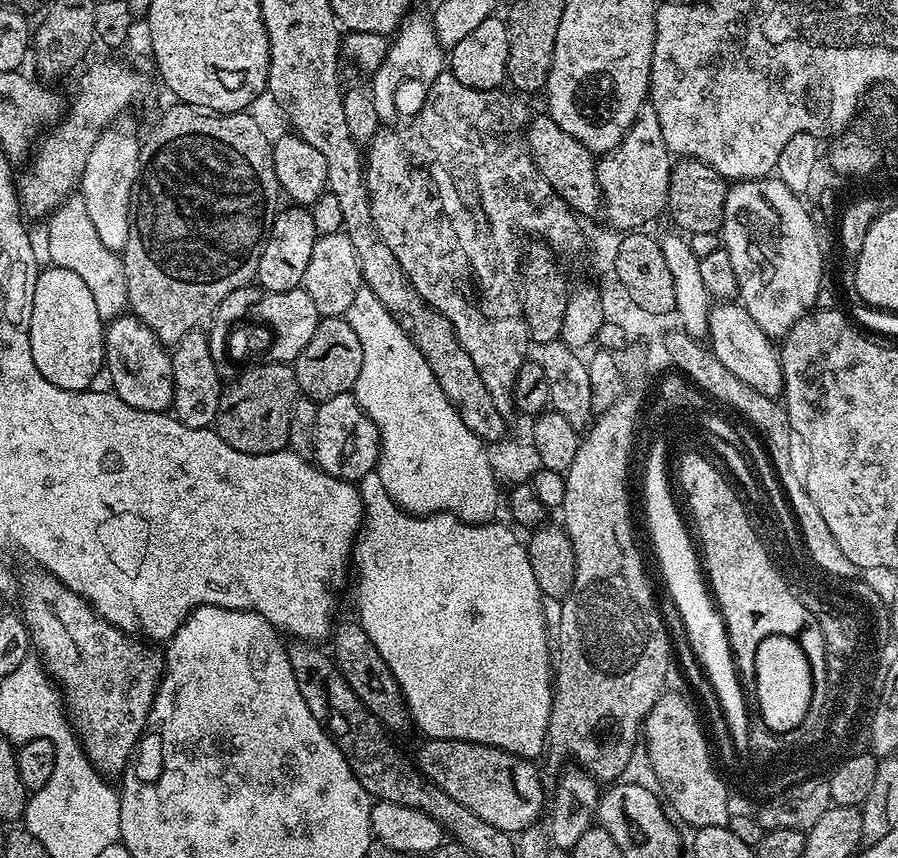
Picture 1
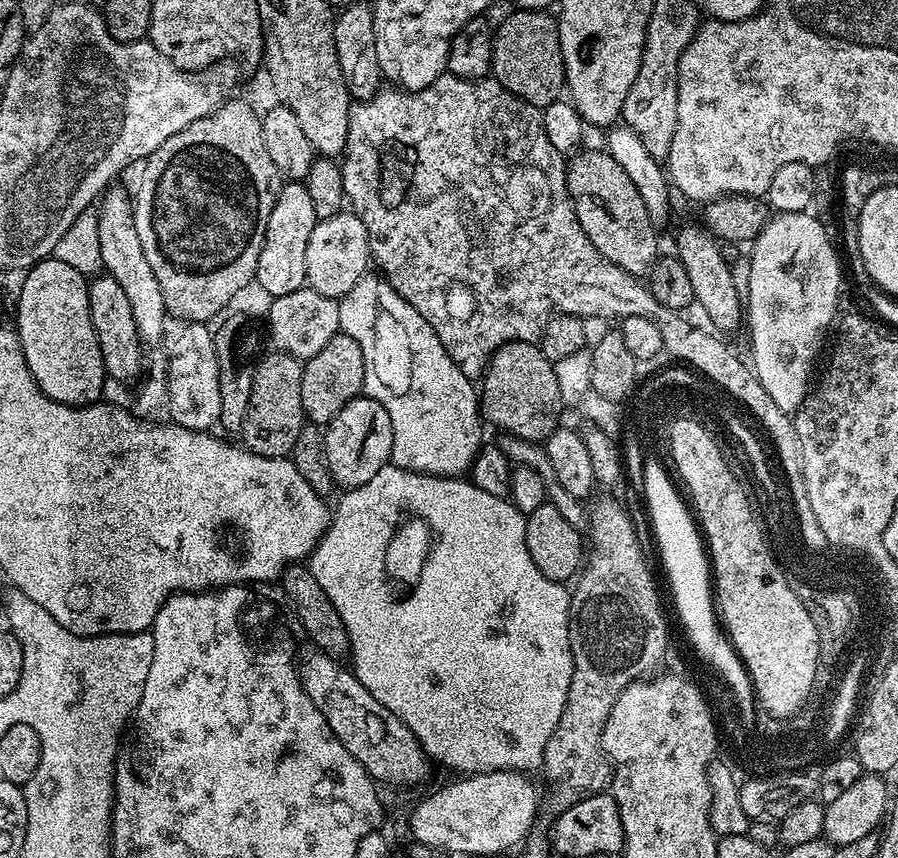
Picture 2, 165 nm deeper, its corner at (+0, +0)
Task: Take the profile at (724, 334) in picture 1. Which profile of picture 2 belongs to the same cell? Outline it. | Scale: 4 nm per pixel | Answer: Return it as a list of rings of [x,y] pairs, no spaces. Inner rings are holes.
[[[703,223],[684,224],[676,232],[675,255],[686,266],[690,287],[696,295],[695,303],[708,315],[707,323],[718,331],[737,331],[742,324],[742,303],[734,288],[731,270],[733,265],[724,257],[721,241],[708,231]]]

